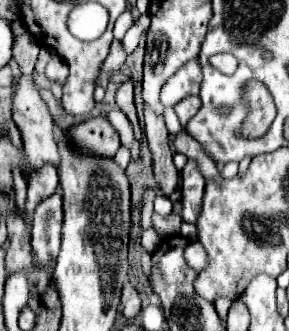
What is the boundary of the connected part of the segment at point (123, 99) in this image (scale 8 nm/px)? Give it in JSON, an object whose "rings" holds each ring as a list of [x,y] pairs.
{"rings":[[[126,80],[120,84],[120,88],[116,90],[116,104],[118,108],[128,116],[132,128],[134,128],[134,136],[136,140],[142,138],[142,130],[138,126],[138,118],[136,118],[136,106],[134,106],[134,86],[132,80]]]}

